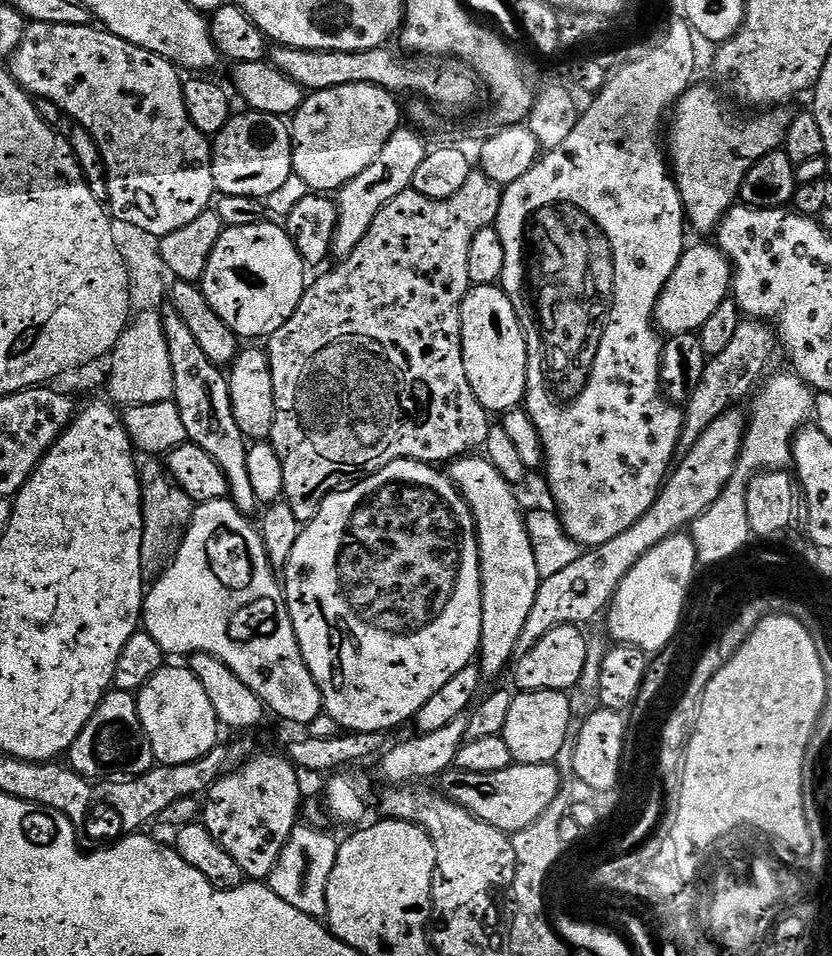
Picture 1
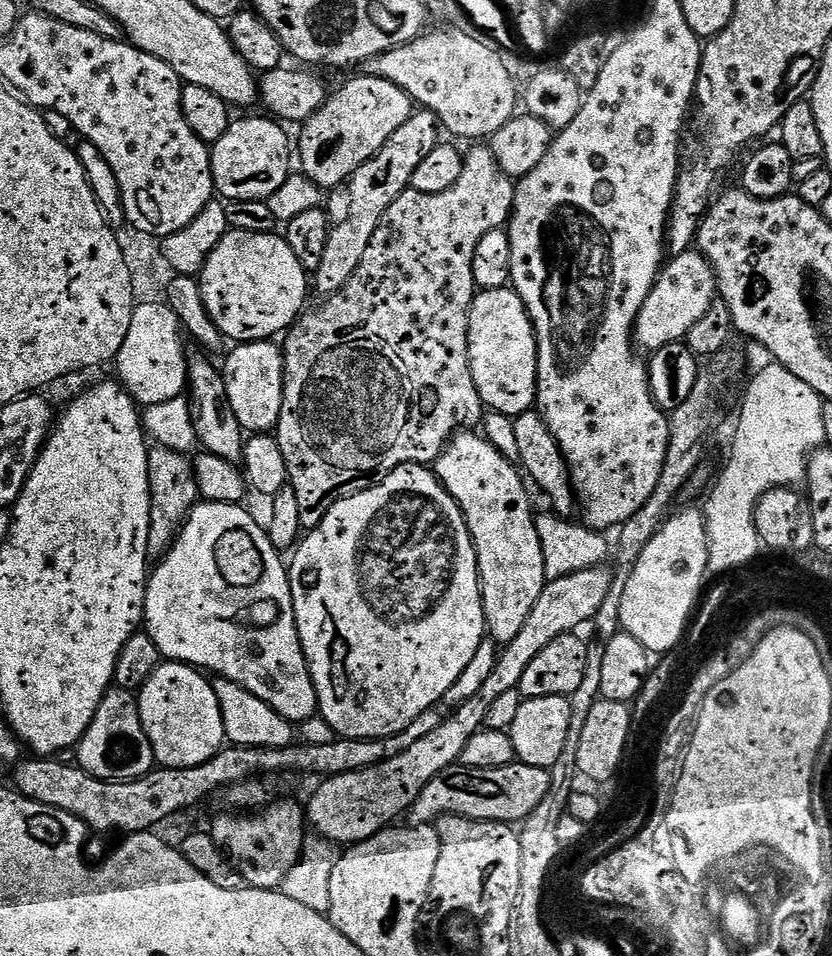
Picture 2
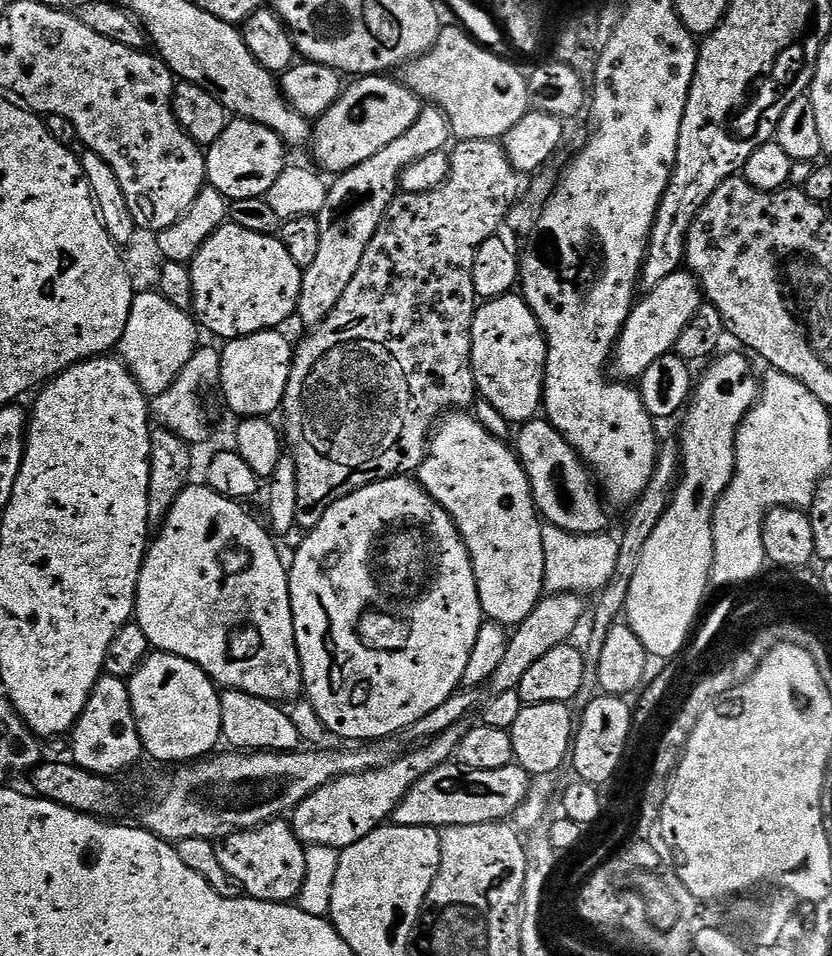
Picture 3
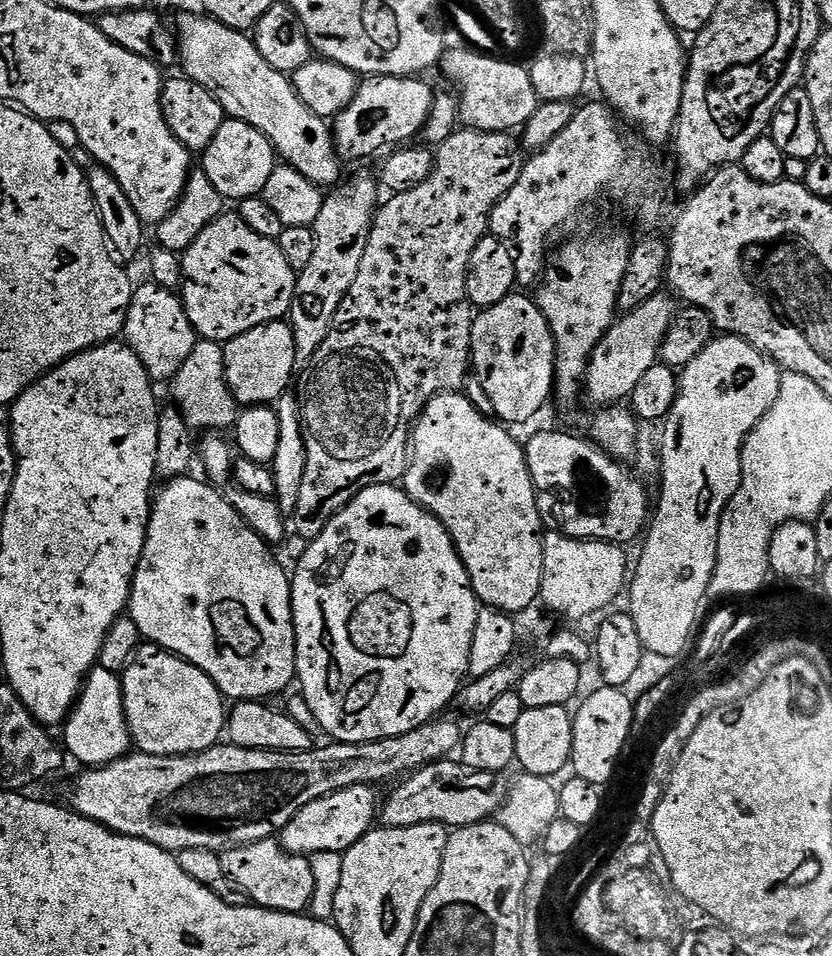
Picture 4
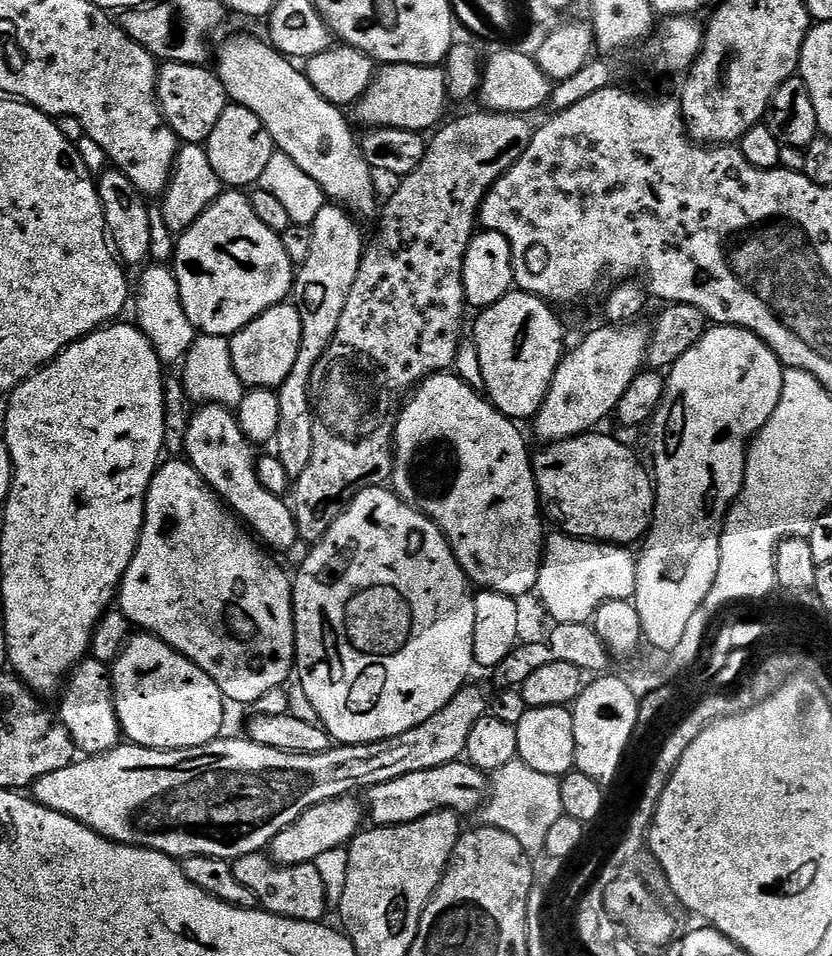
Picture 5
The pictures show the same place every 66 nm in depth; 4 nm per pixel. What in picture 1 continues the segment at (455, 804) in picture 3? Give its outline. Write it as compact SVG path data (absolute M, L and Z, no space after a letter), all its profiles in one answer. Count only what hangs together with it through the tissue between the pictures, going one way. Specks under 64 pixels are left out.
M513 762L506 770L497 770L494 774L470 774L449 770L439 777L438 788L448 799L461 804L482 822L511 834L530 826L530 822L534 822L534 818L538 818L538 814L542 814L542 810L546 810L546 806L550 806L554 798L558 798L561 779L562 773L555 763Z

